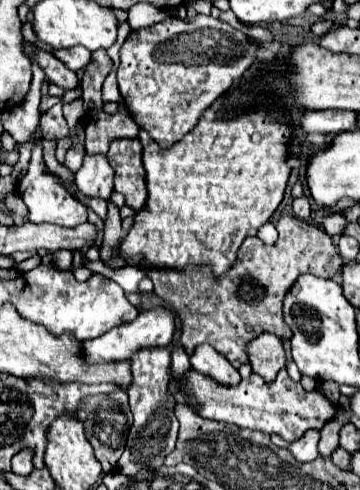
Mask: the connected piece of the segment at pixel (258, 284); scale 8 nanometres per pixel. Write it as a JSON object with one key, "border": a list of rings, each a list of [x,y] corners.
{"border":[[[282,216],[278,220],[276,228],[278,228],[278,240],[272,246],[262,244],[262,240],[258,240],[256,236],[248,236],[242,242],[238,256],[236,256],[236,262],[232,264],[228,274],[214,276],[210,266],[154,268],[154,270],[150,270],[150,278],[154,282],[154,294],[158,298],[162,298],[164,302],[168,302],[172,306],[172,310],[182,320],[182,338],[180,340],[182,340],[188,354],[192,354],[192,348],[206,342],[206,344],[214,346],[218,352],[222,352],[236,368],[240,364],[246,364],[248,360],[244,354],[244,346],[256,334],[272,332],[282,340],[290,338],[290,328],[286,326],[284,316],[282,316],[282,304],[284,304],[284,296],[288,294],[288,290],[292,288],[296,278],[300,274],[316,274],[322,278],[332,278],[340,270],[340,266],[344,264],[340,252],[332,244],[332,238],[326,232],[322,232],[320,228],[300,220],[296,216]]]}

